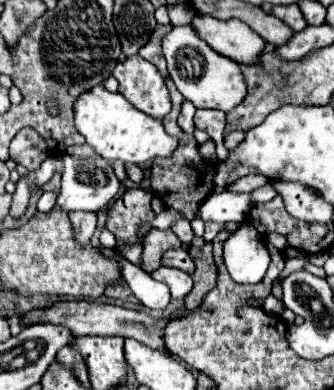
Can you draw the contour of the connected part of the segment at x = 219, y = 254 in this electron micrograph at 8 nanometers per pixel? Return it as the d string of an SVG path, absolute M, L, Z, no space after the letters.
M221 231L212 241L213 255L217 267L225 267L223 262L223 246L224 242L229 238L230 235L230 231Z

